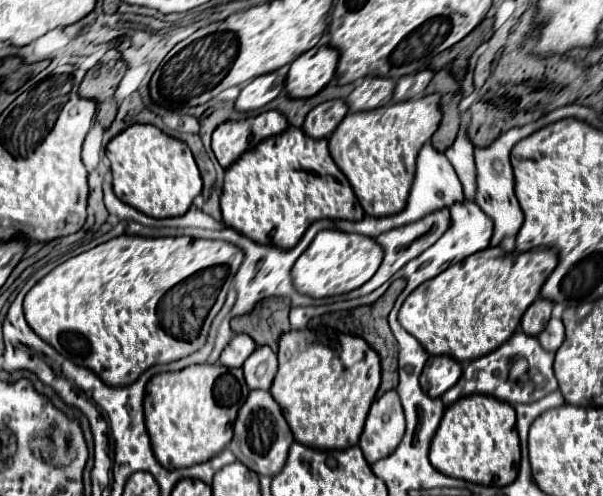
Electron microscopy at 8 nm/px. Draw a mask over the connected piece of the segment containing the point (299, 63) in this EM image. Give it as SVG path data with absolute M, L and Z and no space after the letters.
M313 47L291 63L285 91L291 99L309 99L317 95L333 77L339 53L329 47Z

